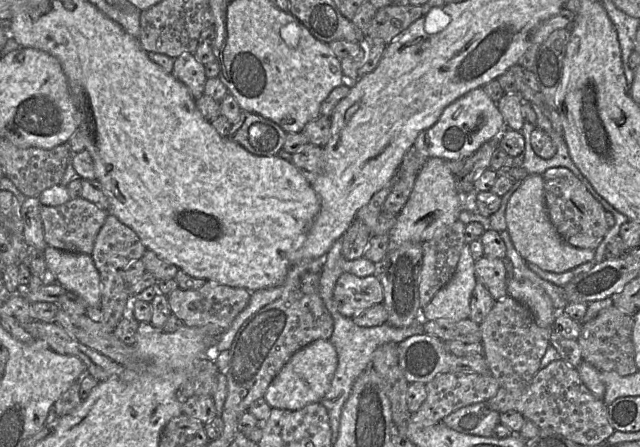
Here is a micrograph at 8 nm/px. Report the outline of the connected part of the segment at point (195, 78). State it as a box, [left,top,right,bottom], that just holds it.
[171,52,205,99]

